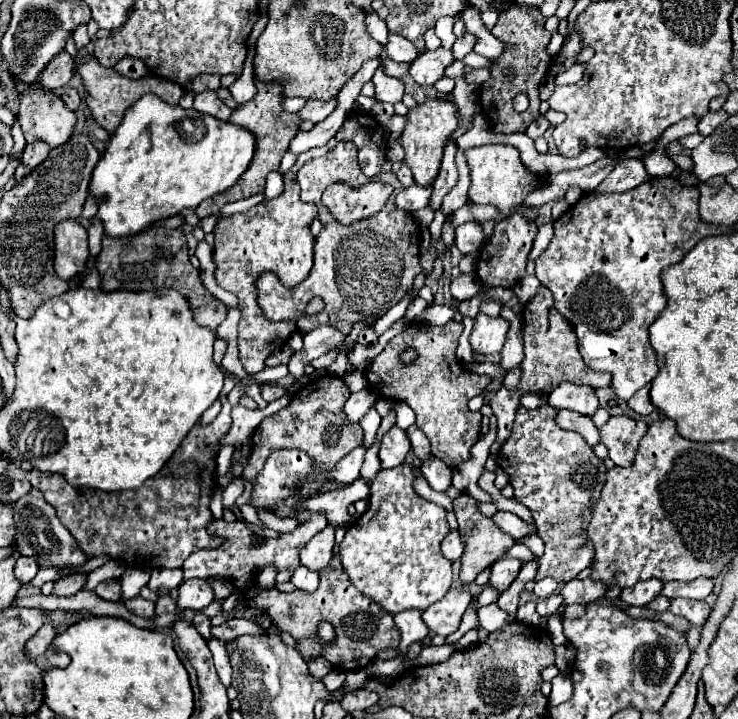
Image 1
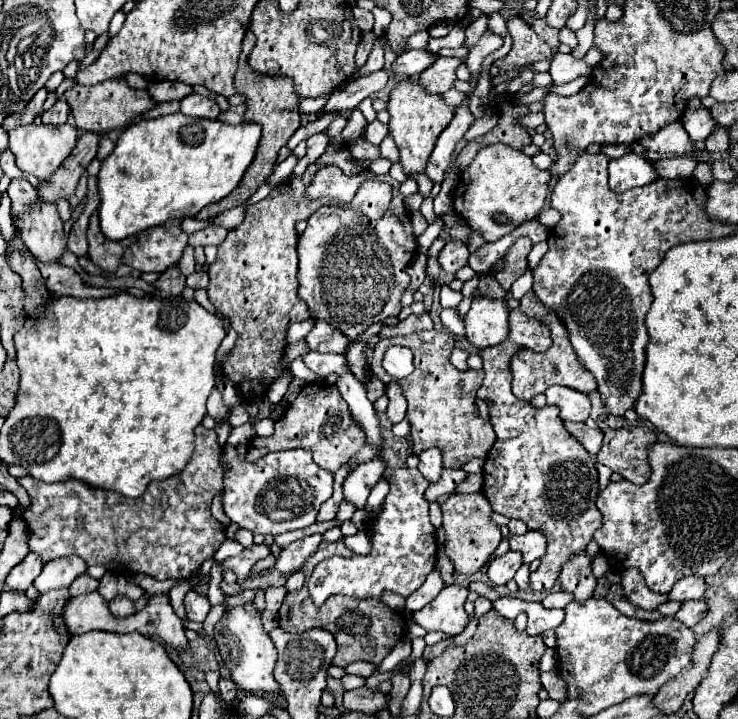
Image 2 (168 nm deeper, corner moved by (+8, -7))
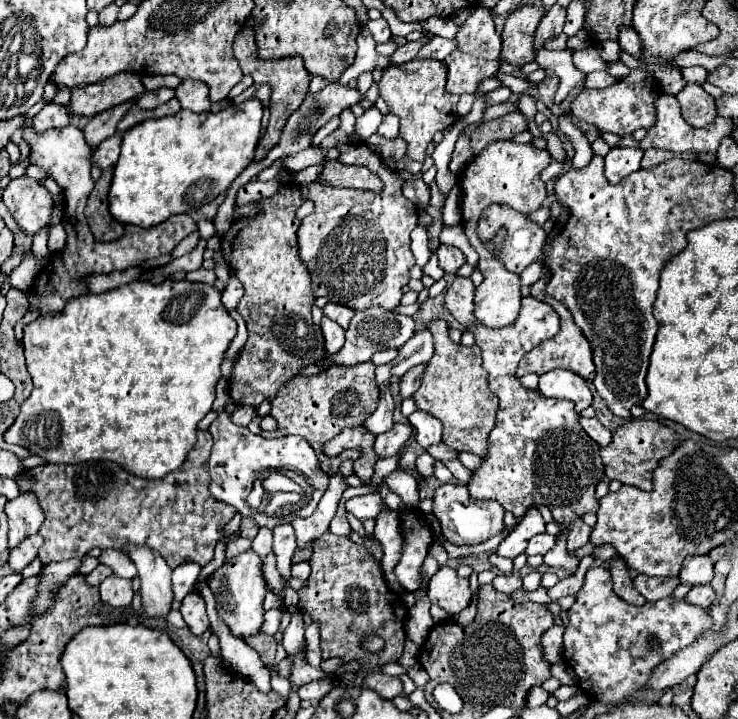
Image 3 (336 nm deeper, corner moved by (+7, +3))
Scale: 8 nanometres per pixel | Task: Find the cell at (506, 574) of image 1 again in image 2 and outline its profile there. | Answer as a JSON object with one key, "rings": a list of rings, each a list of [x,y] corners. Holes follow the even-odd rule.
{"rings":[[[506,552],[504,556],[496,558],[488,568],[488,578],[494,586],[504,586],[508,580],[514,578],[516,570],[522,566],[522,554],[520,552]]]}

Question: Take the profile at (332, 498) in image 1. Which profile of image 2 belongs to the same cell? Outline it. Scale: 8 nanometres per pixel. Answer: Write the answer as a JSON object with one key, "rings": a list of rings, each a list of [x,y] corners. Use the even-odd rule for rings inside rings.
{"rings":[[[370,460],[370,462],[358,466],[352,474],[348,474],[346,480],[344,480],[344,484],[342,484],[344,502],[354,504],[356,508],[364,508],[366,506],[366,498],[370,496],[372,486],[384,474],[384,468],[386,468],[384,462]]]}

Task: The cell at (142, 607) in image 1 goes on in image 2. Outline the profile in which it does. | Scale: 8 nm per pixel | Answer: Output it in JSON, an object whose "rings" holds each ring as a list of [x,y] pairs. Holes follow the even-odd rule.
{"rings":[[[122,596],[122,598],[114,598],[110,602],[110,612],[116,618],[128,618],[128,616],[132,616],[136,612],[136,608],[134,608],[134,602],[132,600],[128,600],[128,598]]]}

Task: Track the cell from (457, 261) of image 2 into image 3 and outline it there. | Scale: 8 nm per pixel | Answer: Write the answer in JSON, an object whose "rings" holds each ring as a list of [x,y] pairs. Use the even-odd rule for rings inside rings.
{"rings":[[[441,244],[437,248],[437,258],[439,258],[439,268],[443,272],[451,272],[451,274],[455,274],[465,264],[463,252],[453,246],[445,246],[445,244]]]}

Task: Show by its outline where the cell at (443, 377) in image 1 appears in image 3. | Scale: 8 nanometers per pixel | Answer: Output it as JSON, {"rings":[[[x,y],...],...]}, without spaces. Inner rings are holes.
{"rings":[[[433,320],[429,332],[435,338],[435,354],[421,378],[417,394],[413,394],[417,408],[431,412],[443,422],[443,442],[457,452],[473,452],[481,458],[487,456],[489,432],[495,426],[497,400],[487,386],[487,372],[481,366],[481,348],[455,344],[449,338],[447,324]]]}

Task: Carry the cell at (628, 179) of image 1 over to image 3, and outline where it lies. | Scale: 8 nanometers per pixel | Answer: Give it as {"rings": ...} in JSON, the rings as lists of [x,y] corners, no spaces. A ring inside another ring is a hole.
{"rings":[[[611,148],[605,156],[605,176],[611,184],[619,184],[625,176],[639,170],[643,158],[641,148]]]}

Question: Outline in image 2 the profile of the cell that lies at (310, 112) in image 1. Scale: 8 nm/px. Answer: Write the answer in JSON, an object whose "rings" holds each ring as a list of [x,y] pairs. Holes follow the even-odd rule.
{"rings":[[[378,70],[374,74],[368,74],[368,76],[362,76],[358,80],[350,80],[346,84],[342,84],[338,90],[330,92],[328,102],[324,104],[324,108],[318,114],[326,114],[326,112],[332,112],[332,110],[340,110],[340,112],[354,110],[372,92],[382,90],[386,86],[388,78],[390,76],[388,76],[386,70]]]}

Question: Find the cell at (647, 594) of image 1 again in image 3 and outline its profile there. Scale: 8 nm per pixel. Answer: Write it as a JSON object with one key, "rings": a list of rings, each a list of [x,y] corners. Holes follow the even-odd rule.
{"rings":[[[639,574],[635,578],[635,588],[647,598],[647,600],[661,600],[673,594],[673,590],[679,584],[679,576],[667,576],[667,580],[659,580],[659,576],[651,578],[645,574]]]}

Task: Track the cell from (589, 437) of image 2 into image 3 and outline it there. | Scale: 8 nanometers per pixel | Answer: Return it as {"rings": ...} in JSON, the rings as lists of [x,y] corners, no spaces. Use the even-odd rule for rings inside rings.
{"rings":[[[581,418],[581,426],[599,446],[607,446],[611,442],[611,432],[597,418]]]}

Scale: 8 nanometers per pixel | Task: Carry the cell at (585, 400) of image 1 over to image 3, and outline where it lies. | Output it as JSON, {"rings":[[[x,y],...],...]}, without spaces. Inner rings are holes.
{"rings":[[[551,370],[539,376],[539,392],[543,396],[565,398],[575,402],[577,412],[591,406],[591,398],[593,398],[591,390],[587,388],[587,382],[571,370]]]}

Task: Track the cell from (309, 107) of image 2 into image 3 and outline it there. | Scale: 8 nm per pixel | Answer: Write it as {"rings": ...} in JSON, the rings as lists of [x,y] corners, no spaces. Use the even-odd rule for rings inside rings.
{"rings":[[[367,28],[357,36],[357,60],[353,66],[349,66],[343,76],[339,78],[341,84],[349,84],[353,78],[357,78],[363,72],[371,72],[373,68],[380,68],[384,71],[390,64],[390,56],[381,56],[375,52],[375,40]]]}

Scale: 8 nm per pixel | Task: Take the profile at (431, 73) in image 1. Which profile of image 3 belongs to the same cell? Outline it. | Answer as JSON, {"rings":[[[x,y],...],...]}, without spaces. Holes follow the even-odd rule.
{"rings":[[[477,8],[457,32],[457,50],[445,60],[447,64],[447,92],[477,94],[477,86],[499,72],[501,68],[501,38],[495,32],[493,18],[487,8]]]}

